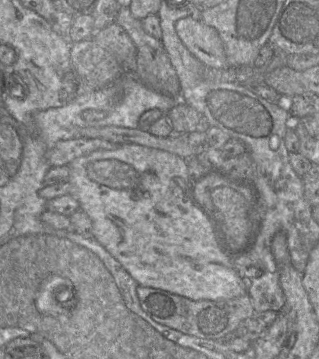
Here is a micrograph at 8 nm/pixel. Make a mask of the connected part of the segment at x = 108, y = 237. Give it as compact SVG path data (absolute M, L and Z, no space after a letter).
M125 143L115 150L98 150L88 155L74 159L69 165L69 180L72 189L70 194L79 202L79 207L85 211L92 221L92 235L141 286L161 289L191 300L229 300L247 293L248 282L242 279L230 260L217 246L212 227L208 219L196 207L193 179L190 178L187 160L171 152L157 148L146 147L134 143Z

